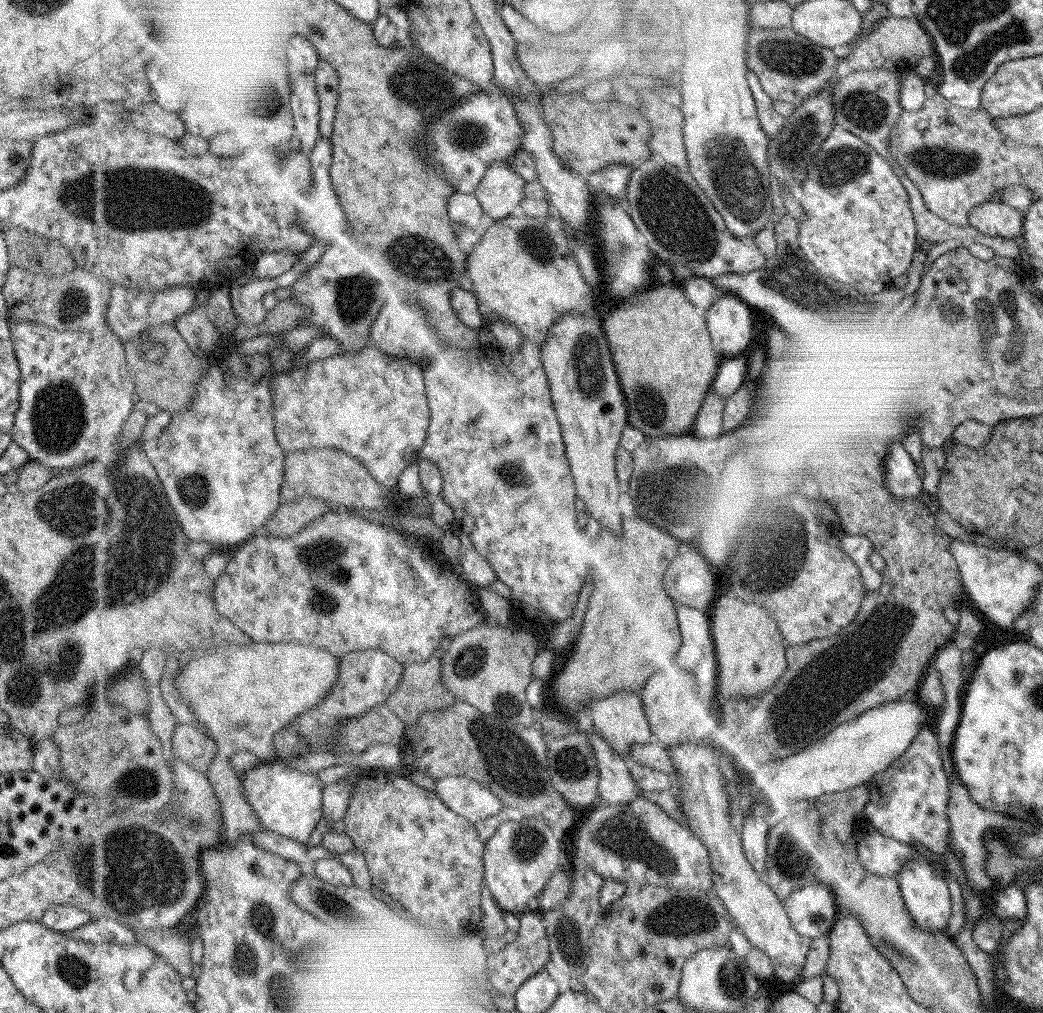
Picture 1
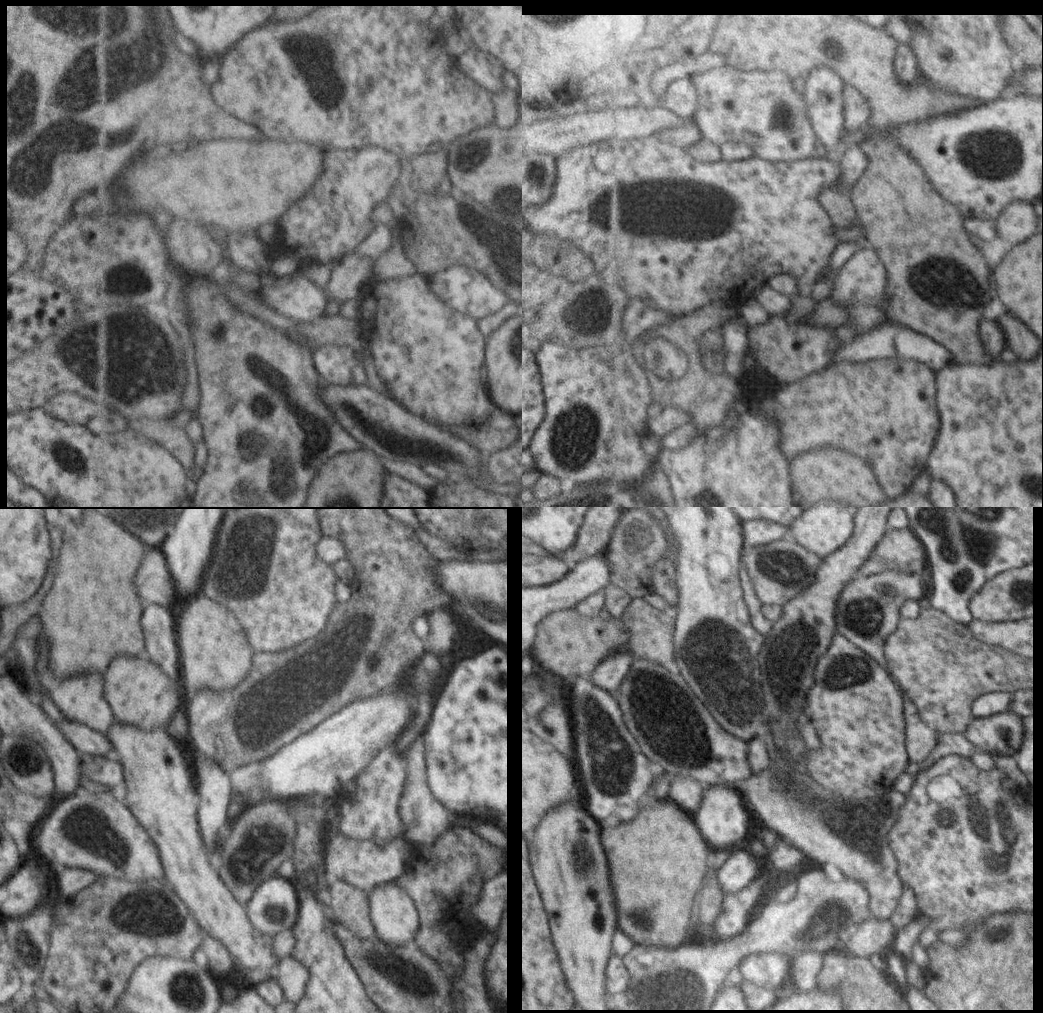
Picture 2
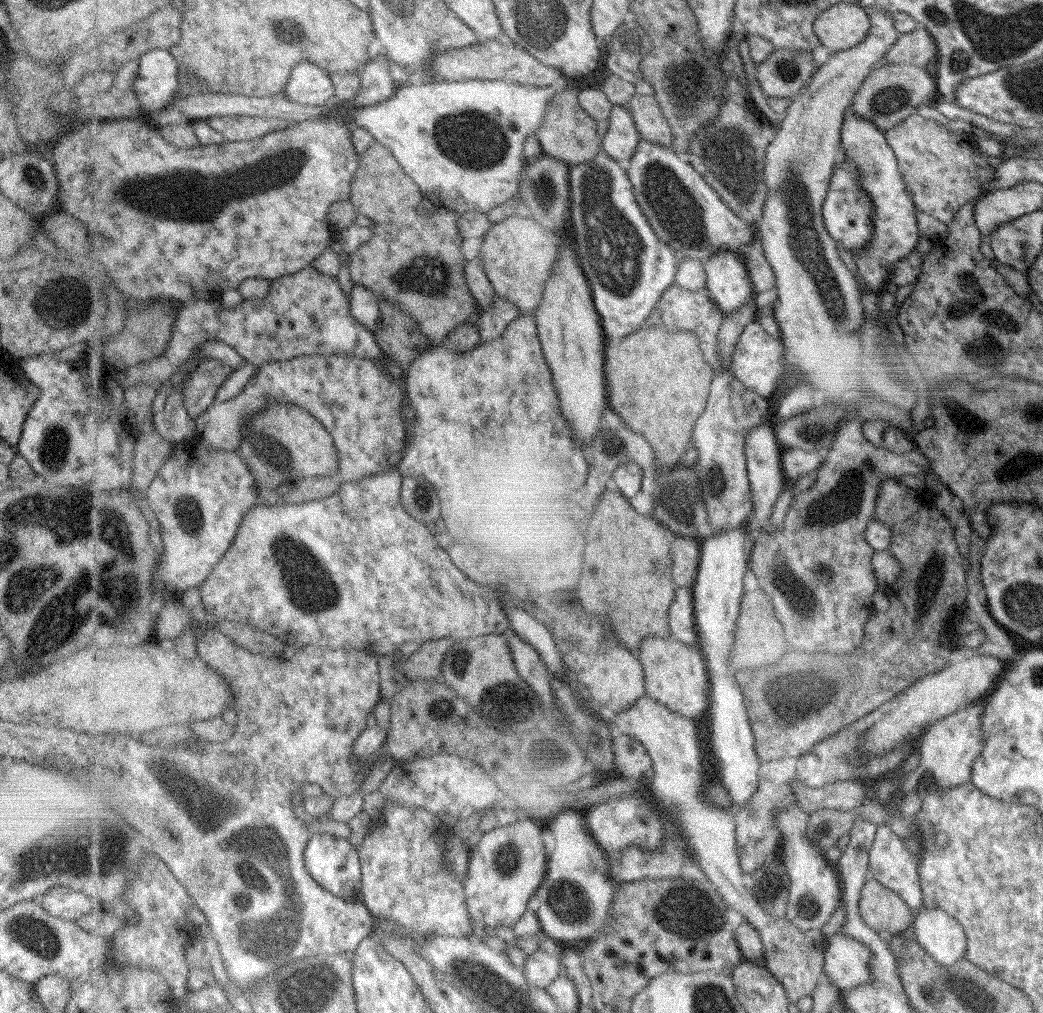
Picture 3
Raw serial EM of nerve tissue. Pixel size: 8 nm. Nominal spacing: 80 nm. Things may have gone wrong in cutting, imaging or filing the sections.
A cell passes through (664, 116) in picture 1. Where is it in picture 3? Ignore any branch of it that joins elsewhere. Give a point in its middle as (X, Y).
(646, 110)

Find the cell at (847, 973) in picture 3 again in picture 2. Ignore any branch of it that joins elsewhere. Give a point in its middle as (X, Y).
(292, 977)

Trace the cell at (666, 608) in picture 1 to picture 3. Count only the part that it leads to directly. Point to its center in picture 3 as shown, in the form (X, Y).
(630, 571)

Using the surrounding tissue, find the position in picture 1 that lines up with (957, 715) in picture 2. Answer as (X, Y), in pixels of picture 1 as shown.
(963, 207)

